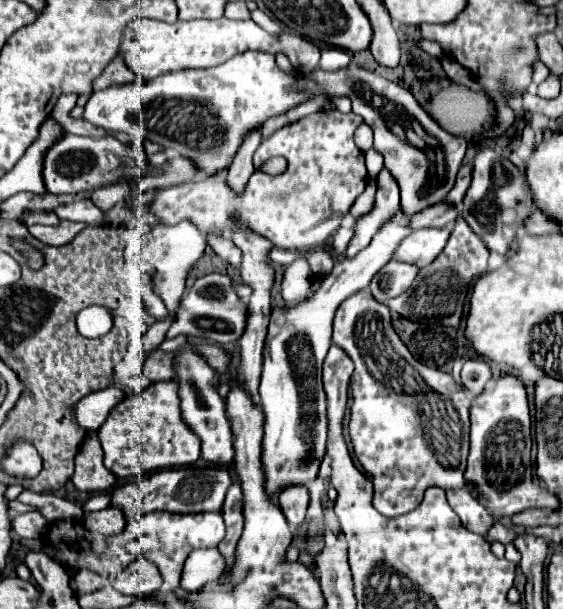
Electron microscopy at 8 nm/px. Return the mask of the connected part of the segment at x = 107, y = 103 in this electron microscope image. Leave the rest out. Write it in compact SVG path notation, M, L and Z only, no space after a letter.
M244 52L212 70L184 70L180 74L164 74L142 86L126 84L126 86L110 86L106 90L94 92L84 108L82 120L102 126L110 132L130 134L132 138L148 138L150 142L164 146L170 152L168 156L184 156L206 176L214 176L230 168L238 148L242 146L244 138L250 132L262 128L262 124L268 118L286 114L288 110L314 98L308 90L292 90L295 84L298 86L298 76L280 70L272 54Z

